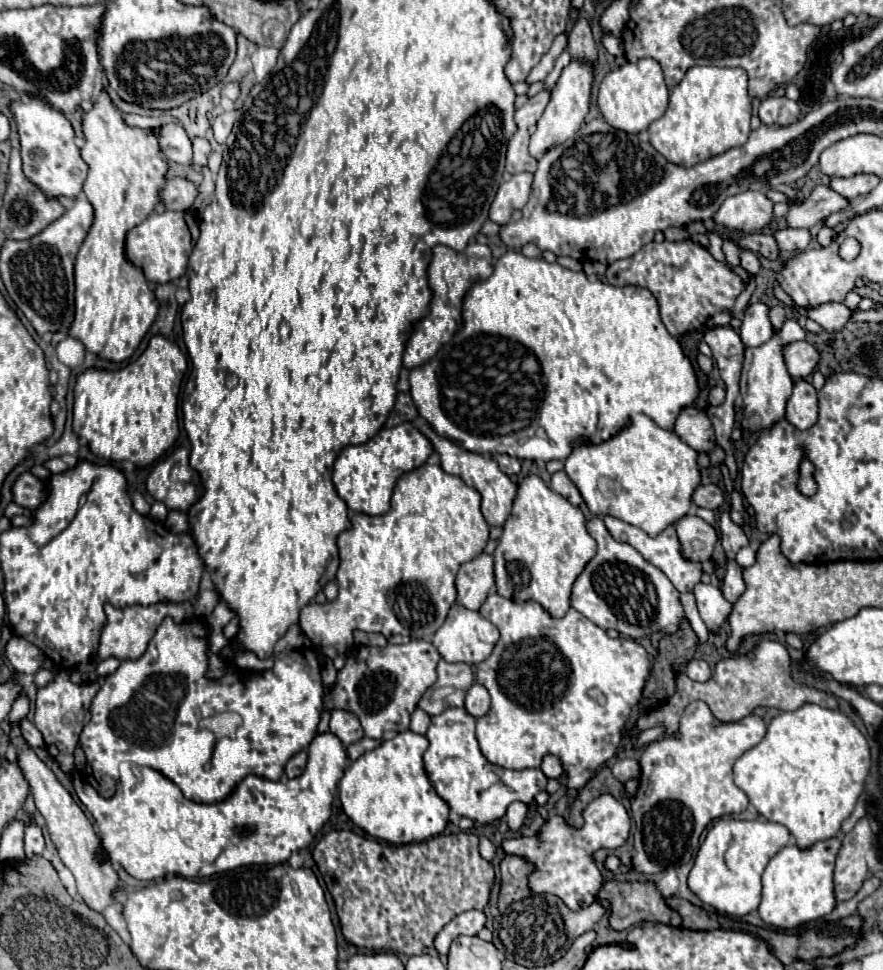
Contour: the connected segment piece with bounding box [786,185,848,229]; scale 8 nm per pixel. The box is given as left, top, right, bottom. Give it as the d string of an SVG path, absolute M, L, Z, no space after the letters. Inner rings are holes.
M818 185L806 201L802 201L800 205L790 205L786 213L786 223L788 227L810 229L816 223L824 221L828 215L844 209L846 205L848 201L844 197L838 197L838 193L834 193L826 185Z

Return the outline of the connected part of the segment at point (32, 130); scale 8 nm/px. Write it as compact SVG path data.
M30 97L30 103L12 103L12 113L20 135L22 171L28 181L38 187L48 199L68 197L76 199L82 191L82 183L88 173L88 165L80 157L80 149L74 143L74 131L70 121L38 97Z

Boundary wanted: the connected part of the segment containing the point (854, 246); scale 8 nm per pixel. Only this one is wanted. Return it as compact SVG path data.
M854 237L844 239L844 243L840 245L840 257L844 261L854 261L858 257L858 253L860 253L860 243Z

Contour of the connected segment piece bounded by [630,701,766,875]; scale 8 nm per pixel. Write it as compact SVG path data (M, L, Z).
M692 701L682 719L680 731L674 737L664 737L650 743L640 755L642 775L638 779L638 791L632 797L632 819L636 821L636 849L634 849L634 865L640 873L660 873L668 867L680 867L690 863L698 853L698 841L706 825L722 815L738 815L746 811L748 797L736 787L732 779L734 761L746 751L758 745L766 733L766 725L758 715L748 715L734 723L718 721L704 701Z

